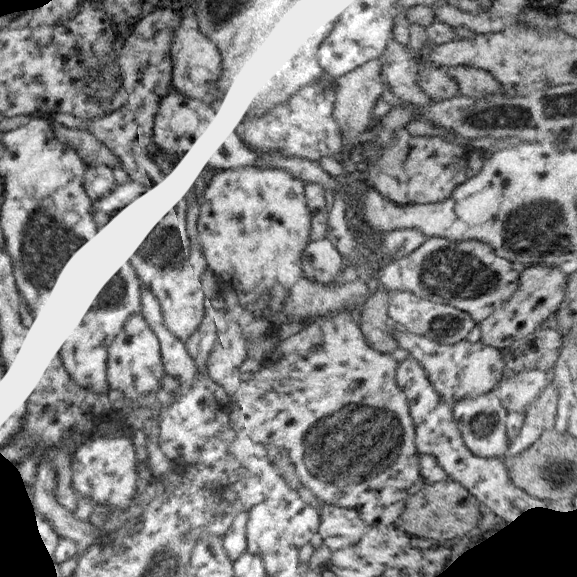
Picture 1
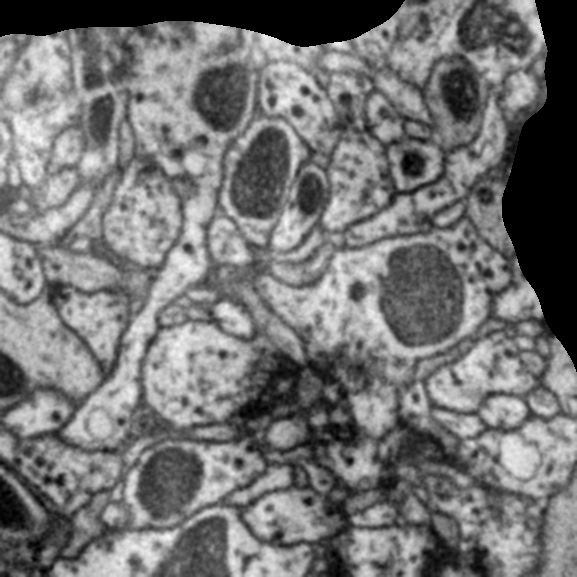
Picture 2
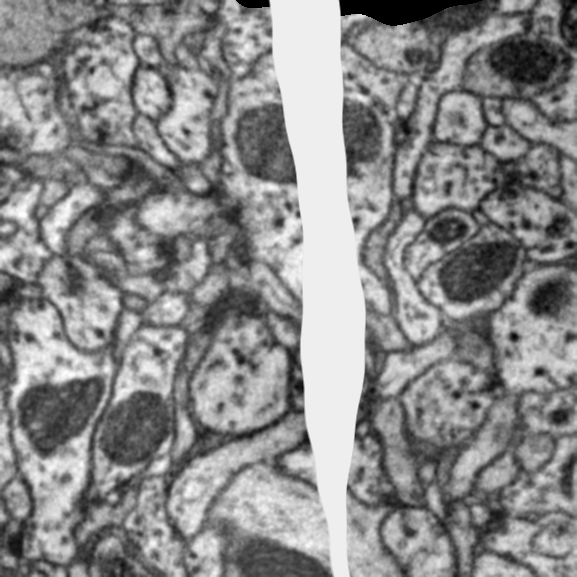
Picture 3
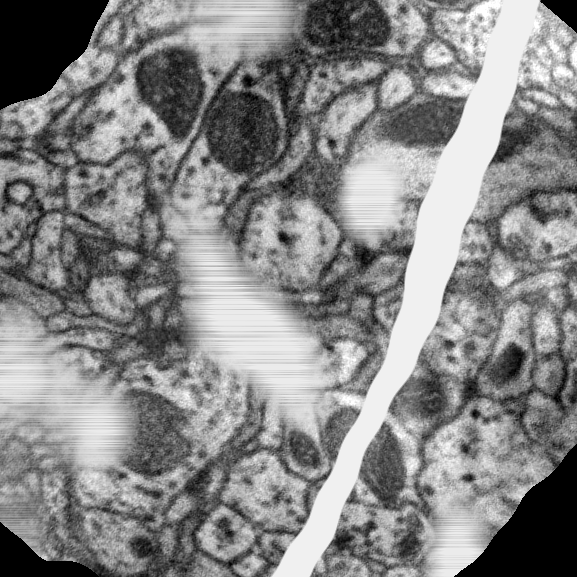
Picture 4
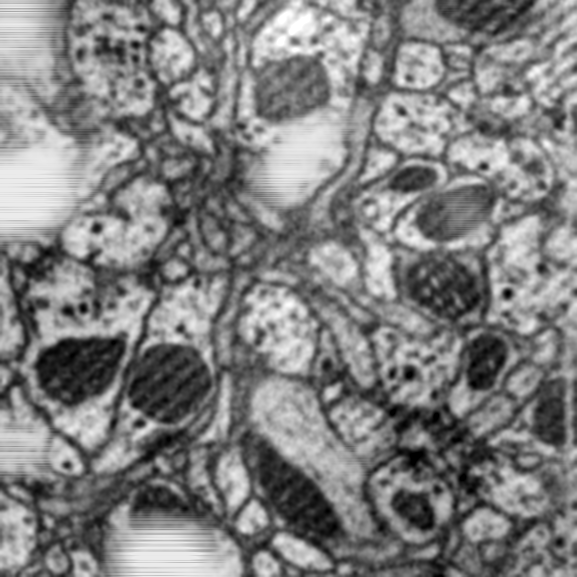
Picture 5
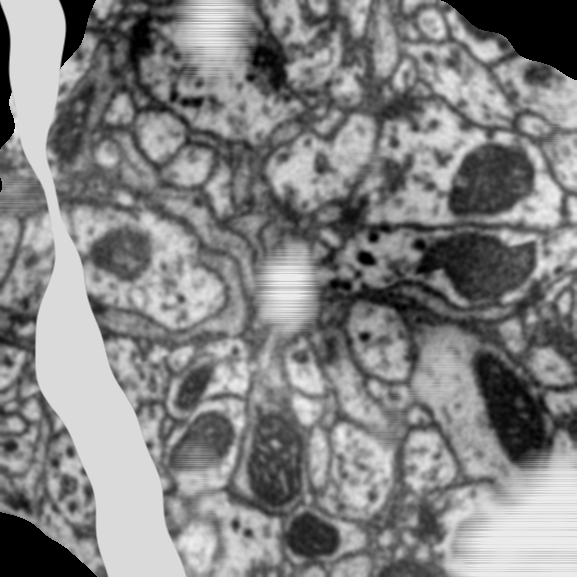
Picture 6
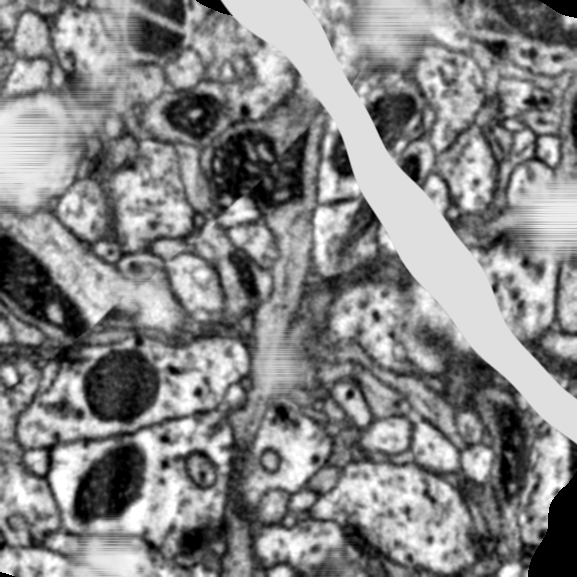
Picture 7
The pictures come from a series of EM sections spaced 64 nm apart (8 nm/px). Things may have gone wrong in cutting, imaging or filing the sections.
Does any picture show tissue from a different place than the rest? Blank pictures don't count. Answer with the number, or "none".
none

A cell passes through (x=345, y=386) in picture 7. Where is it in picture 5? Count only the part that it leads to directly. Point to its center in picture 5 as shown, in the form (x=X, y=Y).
(x=196, y=136)

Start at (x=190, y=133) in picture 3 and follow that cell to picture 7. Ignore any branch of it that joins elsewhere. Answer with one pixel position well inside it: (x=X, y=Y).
(x=388, y=437)

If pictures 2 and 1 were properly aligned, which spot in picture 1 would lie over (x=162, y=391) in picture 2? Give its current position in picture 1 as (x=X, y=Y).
(x=233, y=191)

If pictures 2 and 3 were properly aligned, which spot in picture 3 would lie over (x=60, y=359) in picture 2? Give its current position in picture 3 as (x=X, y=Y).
(x=289, y=510)

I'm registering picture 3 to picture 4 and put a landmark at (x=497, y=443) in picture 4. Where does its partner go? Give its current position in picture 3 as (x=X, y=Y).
(x=550, y=362)

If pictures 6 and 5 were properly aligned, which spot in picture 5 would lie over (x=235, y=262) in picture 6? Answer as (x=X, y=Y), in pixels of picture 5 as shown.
(x=251, y=190)

